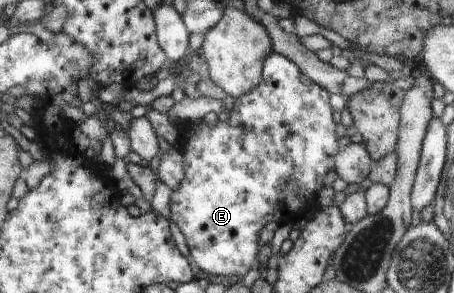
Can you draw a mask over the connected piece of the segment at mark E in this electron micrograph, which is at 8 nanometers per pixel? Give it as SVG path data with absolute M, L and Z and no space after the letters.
M272 53L271 56L264 63L263 68L263 81L258 87L251 89L250 92L237 97L234 100L232 109L229 111L230 119L227 122L217 125L207 125L205 121L200 121L198 126L194 126L193 134L188 138L186 142L186 151L182 153L186 166L184 171L186 174L182 179L182 185L171 193L170 202L170 219L174 220L174 223L178 225L182 235L186 240L186 247L194 260L194 263L198 265L198 269L201 269L205 276L207 275L234 275L241 277L256 263L256 255L258 255L258 238L262 227L269 221L276 221L276 223L285 224L286 222L292 223L296 218L301 217L306 211L310 212L315 210L318 205L310 205L316 203L316 195L318 191L322 189L322 181L324 181L324 175L328 173L328 169L335 165L335 155L338 153L338 139L336 139L336 133L334 133L334 121L332 121L332 109L330 109L329 91L324 89L323 86L319 86L316 82L313 82L307 74L303 73L303 70L291 62L288 58L281 56L277 53Z

